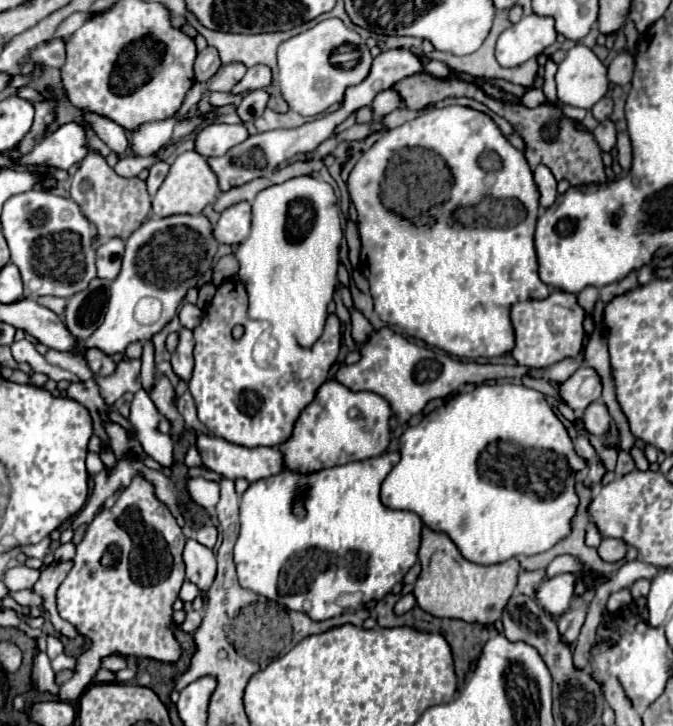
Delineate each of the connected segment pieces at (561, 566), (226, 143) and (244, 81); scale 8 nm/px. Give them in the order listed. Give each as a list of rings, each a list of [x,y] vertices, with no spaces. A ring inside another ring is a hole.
[[[563,554],[563,556],[557,556],[557,558],[547,566],[545,578],[553,578],[553,576],[565,574],[565,572],[569,572],[569,574],[575,576],[575,596],[581,596],[581,594],[585,594],[587,590],[595,588],[597,584],[609,580],[609,576],[605,576],[605,574],[601,574],[601,572],[585,566],[585,564],[583,564],[581,560],[577,560],[575,556],[565,556],[565,554]],[[585,576],[591,576],[591,578],[593,578],[593,584],[587,584],[587,582],[585,582]]]
[[[211,124],[197,134],[195,150],[203,156],[223,156],[247,138],[249,132],[243,124]]]
[[[263,64],[253,66],[245,72],[245,76],[229,90],[231,94],[245,94],[251,90],[259,90],[259,88],[267,88],[271,84],[271,72],[269,68],[265,68]]]

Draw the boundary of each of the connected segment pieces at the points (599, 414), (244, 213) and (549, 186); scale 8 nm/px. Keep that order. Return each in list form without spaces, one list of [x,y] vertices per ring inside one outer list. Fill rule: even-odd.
[[[597,400],[593,404],[587,406],[587,410],[583,412],[583,426],[589,434],[599,434],[599,436],[605,436],[611,428],[611,416],[609,416],[609,410],[607,406]]]
[[[239,202],[221,212],[217,226],[213,228],[213,236],[221,244],[241,244],[251,232],[251,204]]]
[[[537,166],[533,170],[533,178],[535,178],[537,190],[539,190],[539,206],[549,208],[557,196],[557,180],[553,178],[553,174],[547,166]]]

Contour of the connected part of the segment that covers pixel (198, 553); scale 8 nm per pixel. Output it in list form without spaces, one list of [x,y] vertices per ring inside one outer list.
[[[187,538],[183,550],[183,562],[185,562],[187,580],[197,584],[199,590],[207,590],[217,570],[213,550],[199,544],[195,538]]]

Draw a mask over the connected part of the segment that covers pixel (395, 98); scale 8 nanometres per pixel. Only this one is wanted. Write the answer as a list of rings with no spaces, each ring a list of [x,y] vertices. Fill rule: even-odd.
[[[383,90],[375,96],[371,108],[373,108],[375,116],[381,118],[381,116],[387,116],[389,112],[393,112],[395,108],[399,108],[399,104],[401,104],[401,96],[395,90]]]

